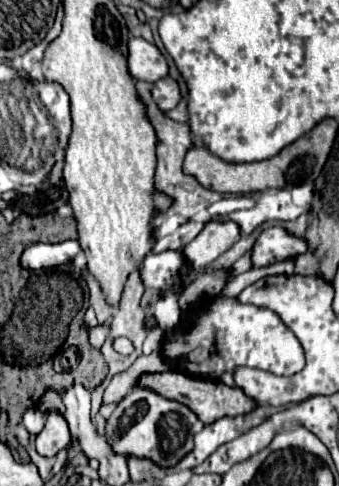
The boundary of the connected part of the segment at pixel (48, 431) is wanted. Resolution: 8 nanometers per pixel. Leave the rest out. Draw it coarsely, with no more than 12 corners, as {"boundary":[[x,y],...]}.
{"boundary":[[49,412],[35,444],[41,456],[55,456],[71,442],[67,420]]}

